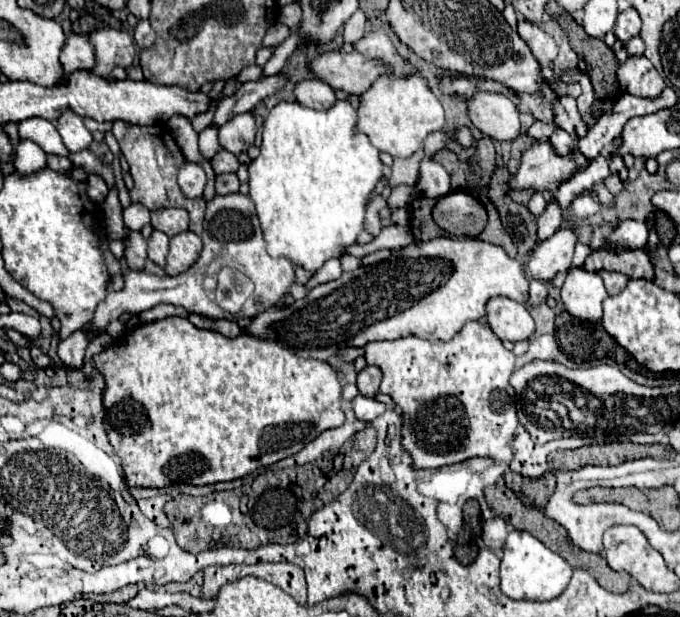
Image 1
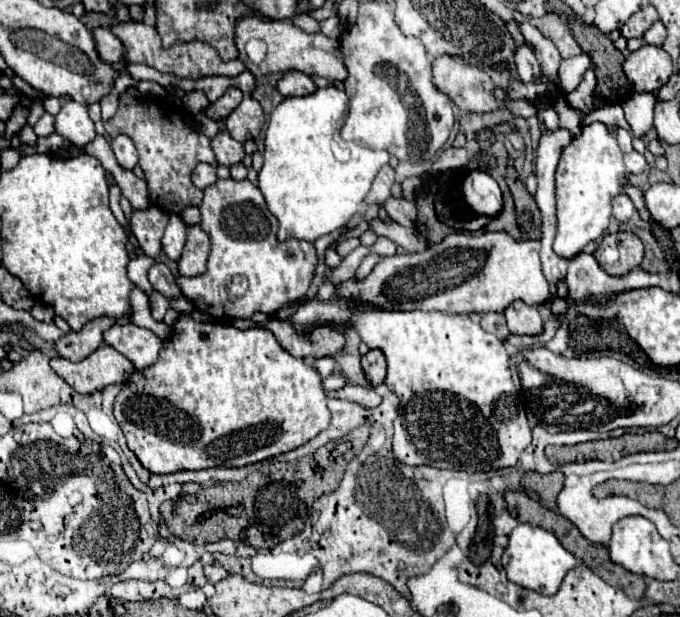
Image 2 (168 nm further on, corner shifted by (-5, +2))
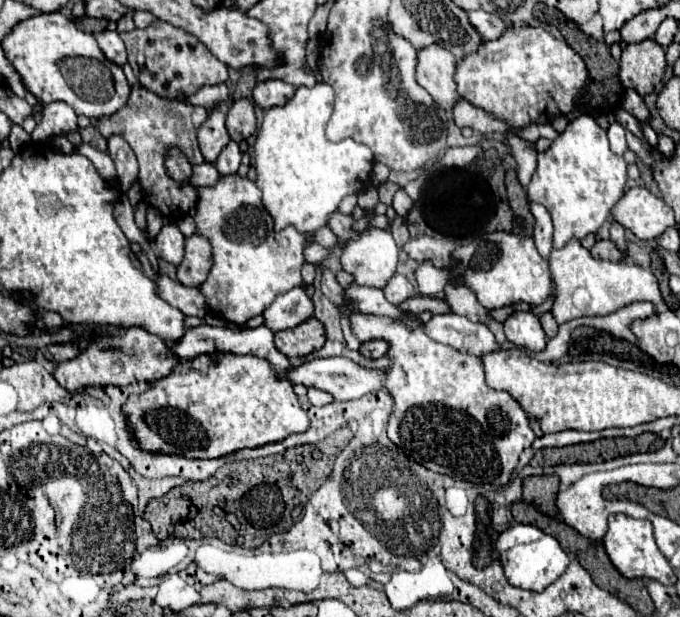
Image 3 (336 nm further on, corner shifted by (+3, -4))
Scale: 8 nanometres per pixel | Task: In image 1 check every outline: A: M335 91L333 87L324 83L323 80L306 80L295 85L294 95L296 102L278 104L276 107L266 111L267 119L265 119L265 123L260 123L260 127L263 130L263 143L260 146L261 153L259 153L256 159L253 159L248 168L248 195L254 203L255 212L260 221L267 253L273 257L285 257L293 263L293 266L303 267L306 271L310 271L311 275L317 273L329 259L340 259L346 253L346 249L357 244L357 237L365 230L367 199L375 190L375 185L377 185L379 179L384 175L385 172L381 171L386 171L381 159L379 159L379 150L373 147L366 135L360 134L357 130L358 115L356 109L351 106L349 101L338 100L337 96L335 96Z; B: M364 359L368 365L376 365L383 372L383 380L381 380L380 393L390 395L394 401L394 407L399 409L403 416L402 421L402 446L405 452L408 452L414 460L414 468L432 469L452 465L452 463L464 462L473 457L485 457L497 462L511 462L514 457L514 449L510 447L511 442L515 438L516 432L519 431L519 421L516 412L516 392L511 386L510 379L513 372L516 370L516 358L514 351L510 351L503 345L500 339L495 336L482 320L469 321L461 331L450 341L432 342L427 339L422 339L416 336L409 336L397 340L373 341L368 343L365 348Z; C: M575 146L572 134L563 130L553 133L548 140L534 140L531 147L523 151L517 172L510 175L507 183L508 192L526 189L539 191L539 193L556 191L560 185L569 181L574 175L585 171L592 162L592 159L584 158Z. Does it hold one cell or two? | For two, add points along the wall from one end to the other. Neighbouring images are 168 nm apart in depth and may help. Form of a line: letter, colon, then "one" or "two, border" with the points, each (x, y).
A: two, border (338, 100), (328, 109), (324, 110), (317, 110), (296, 102)
B: one
C: two, border (548, 139), (553, 148), (560, 153), (575, 147)

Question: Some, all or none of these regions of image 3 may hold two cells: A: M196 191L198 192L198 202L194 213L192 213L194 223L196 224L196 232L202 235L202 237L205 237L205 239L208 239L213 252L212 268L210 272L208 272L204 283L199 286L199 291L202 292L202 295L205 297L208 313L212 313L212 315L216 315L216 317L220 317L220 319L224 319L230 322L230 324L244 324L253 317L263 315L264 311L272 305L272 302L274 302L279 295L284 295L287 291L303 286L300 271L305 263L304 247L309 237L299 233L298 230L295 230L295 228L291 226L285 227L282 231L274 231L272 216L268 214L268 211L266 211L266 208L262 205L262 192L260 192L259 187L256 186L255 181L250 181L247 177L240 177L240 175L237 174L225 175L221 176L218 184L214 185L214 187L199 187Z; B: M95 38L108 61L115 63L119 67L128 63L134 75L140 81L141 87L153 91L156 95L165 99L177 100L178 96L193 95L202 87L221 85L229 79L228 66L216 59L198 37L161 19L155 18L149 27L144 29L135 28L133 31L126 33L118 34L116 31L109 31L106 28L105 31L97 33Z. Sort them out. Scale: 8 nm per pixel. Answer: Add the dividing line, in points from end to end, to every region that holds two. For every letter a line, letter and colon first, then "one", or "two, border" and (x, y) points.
A: one
B: two, border (119, 34), (118, 36), (126, 51), (127, 62)

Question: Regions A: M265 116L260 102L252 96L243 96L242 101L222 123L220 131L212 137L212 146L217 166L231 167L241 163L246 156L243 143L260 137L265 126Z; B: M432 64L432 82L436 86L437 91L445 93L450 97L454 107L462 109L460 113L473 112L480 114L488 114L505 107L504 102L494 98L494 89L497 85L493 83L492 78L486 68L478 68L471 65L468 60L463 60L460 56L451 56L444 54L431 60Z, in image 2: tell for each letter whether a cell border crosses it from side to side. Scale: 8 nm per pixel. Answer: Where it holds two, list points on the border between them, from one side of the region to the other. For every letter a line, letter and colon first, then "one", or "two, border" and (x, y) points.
A: two, border (222, 127), (231, 136), (242, 144)
B: one

